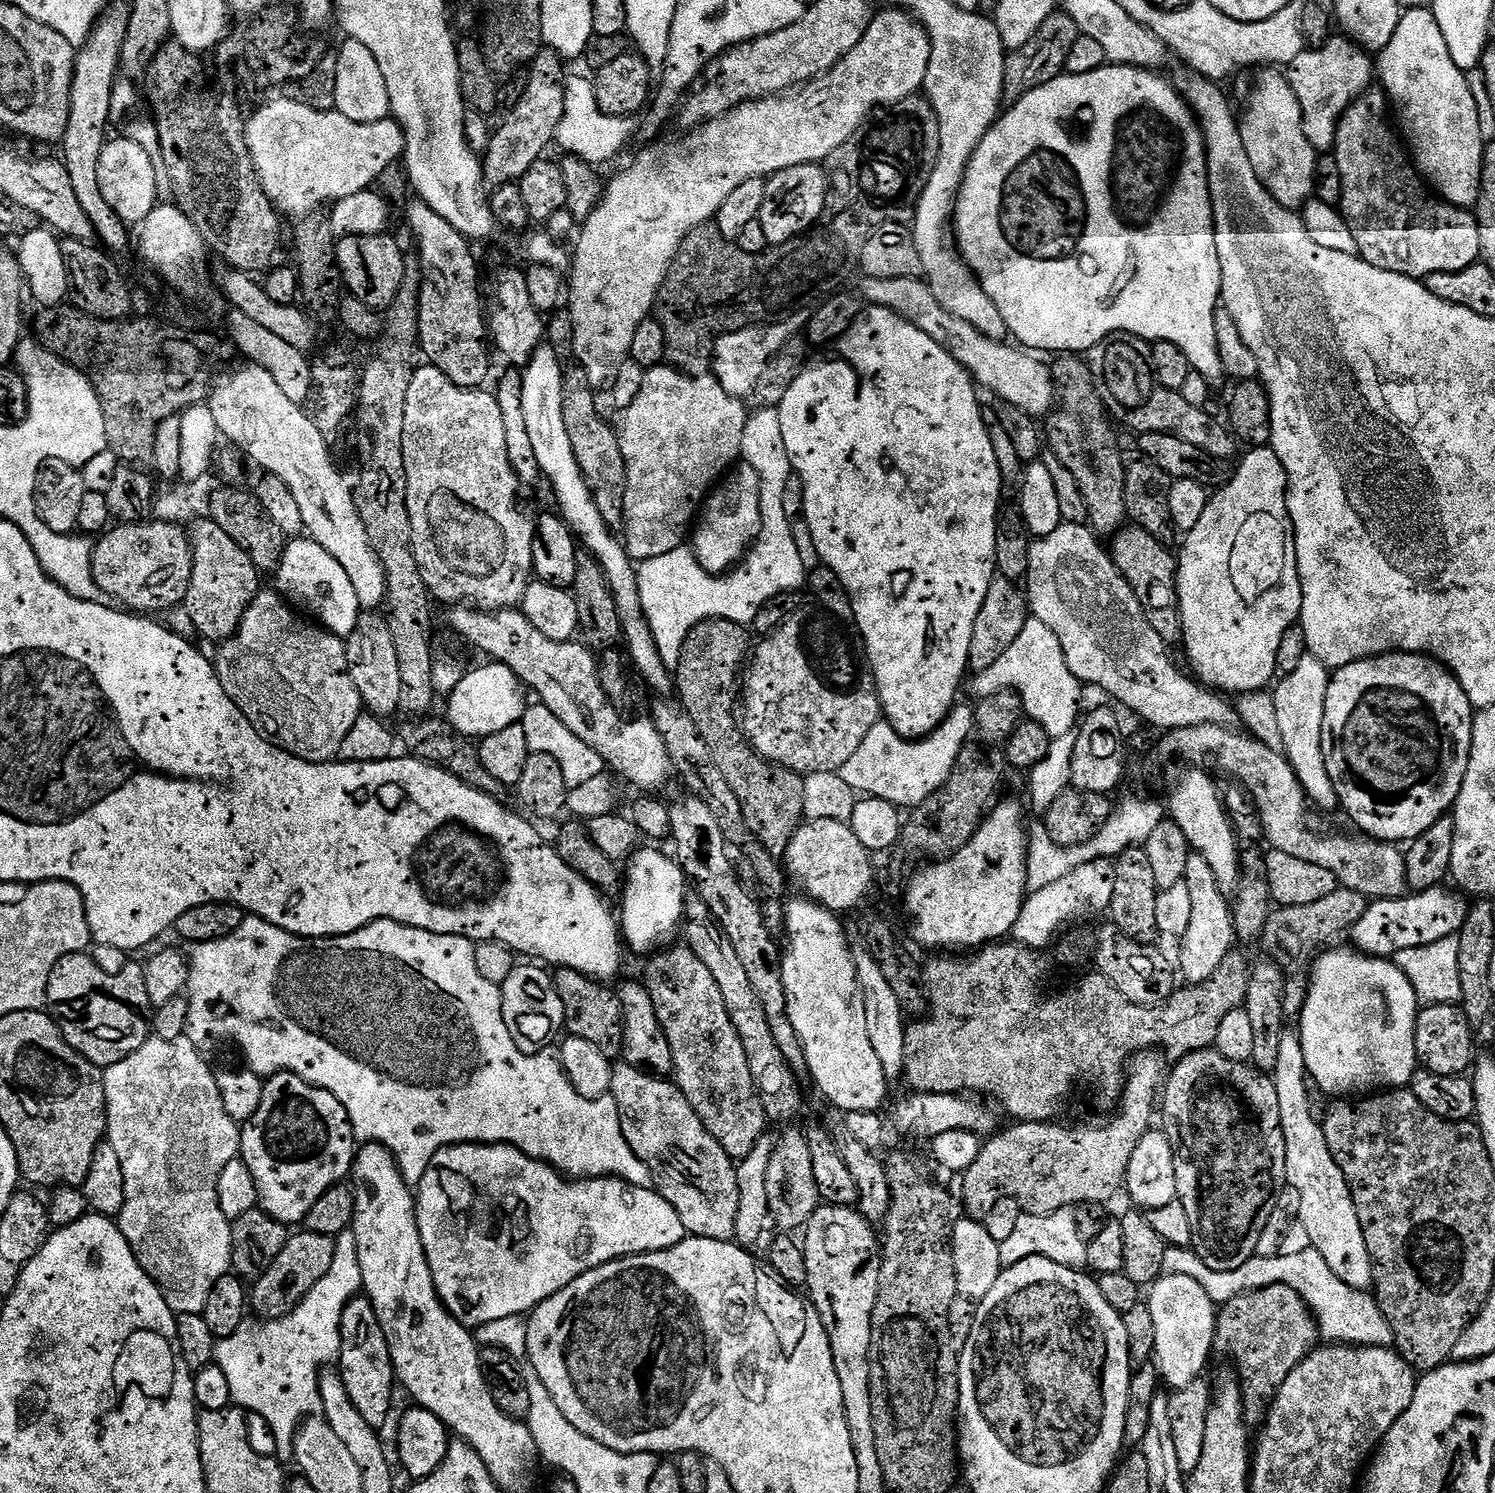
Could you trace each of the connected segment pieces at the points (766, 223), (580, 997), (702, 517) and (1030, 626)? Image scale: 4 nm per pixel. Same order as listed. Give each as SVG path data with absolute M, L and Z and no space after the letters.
M819 163L790 166L767 177L758 217L769 246L779 246L803 237L817 227L828 197L828 173Z
M568 968L559 969L554 976L558 998L564 1007L564 1028L568 1036L591 1042L597 1050L602 1050L606 1058L619 1061L624 1054L624 1019L620 1009L620 997L603 983L581 976Z
M740 462L708 493L694 524L696 560L708 572L724 574L735 569L760 535L760 479L762 473L754 466Z
M1029 618L1026 626L1022 626L1022 634L1014 638L1010 650L1006 650L1006 654L1002 654L994 666L975 673L974 679L972 692L976 698L999 696L1005 690L1018 694L1027 719L1042 725L1050 737L1070 734L1081 719L1081 682L1077 676L1070 674L1070 666L1066 666L1066 654L1062 654L1062 645L1054 630L1050 630L1050 626L1041 620Z

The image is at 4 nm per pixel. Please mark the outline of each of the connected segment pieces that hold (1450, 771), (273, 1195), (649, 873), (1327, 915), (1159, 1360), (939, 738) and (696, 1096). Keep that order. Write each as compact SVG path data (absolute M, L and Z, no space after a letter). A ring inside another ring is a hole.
M1390 652L1335 669L1331 673L1326 690L1326 710L1322 722L1322 754L1326 758L1326 770L1330 770L1330 782L1334 782L1339 807L1341 809L1344 807L1348 811L1349 818L1364 831L1361 833L1369 837L1385 842L1416 840L1455 805L1462 790L1462 782L1466 778L1466 766L1472 749L1473 719L1474 709L1470 698L1466 698L1466 690L1462 690L1456 677L1440 661L1433 660L1431 656L1414 652Z
M292 1072L267 1077L262 1102L240 1133L240 1156L256 1183L258 1204L269 1216L285 1226L299 1225L310 1214L310 1206L335 1184L347 1181L356 1161L358 1141L348 1120L348 1111L334 1094L316 1088Z
M646 846L634 852L626 864L626 879L622 889L622 901L624 900L622 936L627 947L629 944L636 952L652 954L671 945L672 935L675 932L677 935L678 925L684 914L686 877L679 863L671 855L663 856L656 849L659 847L648 847L652 848Z
M1337 886L1334 894L1328 894L1319 902L1307 906L1277 907L1269 911L1268 921L1264 924L1262 941L1268 951L1267 959L1277 965L1281 972L1291 974L1295 968L1307 969L1315 961L1321 950L1329 947L1328 940L1335 936L1351 933L1352 927L1362 918L1369 901L1349 888Z
M1165 1274L1151 1285L1149 1294L1146 1296L1146 1303L1150 1314L1154 1318L1154 1346L1156 1347L1156 1355L1154 1357L1154 1365L1158 1371L1159 1379L1169 1384L1169 1389L1191 1389L1196 1379L1204 1372L1204 1367L1208 1364L1208 1355L1213 1355L1214 1345L1216 1343L1216 1318L1218 1315L1217 1305L1213 1304L1208 1296L1206 1289L1198 1282L1194 1282L1194 1278L1189 1276L1173 1276Z
M953 707L947 718L923 738L900 736L887 722L874 725L850 762L840 768L842 780L857 794L882 798L901 810L917 808L948 781L962 746L972 733L973 709L960 707Z
M687 946L676 947L665 947L649 959L653 960L644 968L642 983L644 989L654 1001L654 1010L658 1014L658 1022L666 1034L666 1042L670 1042L670 1054L674 1054L674 1082L682 1090L686 1102L690 1102L690 1106L694 1106L694 1114L698 1114L698 1118L702 1118L702 1126L714 1138L714 1142L718 1142L718 1146L722 1146L722 1150L726 1150L726 1154L731 1160L739 1162L746 1158L746 1154L750 1154L754 1150L756 1144L765 1139L764 1124L766 1125L766 1117L764 1107L760 1097L756 1094L754 1078L750 1078L750 1066L746 1066L746 1050L742 1050L742 1038L738 1038L738 1030L734 1030L734 1022L730 1022L730 1014L726 1010L726 1002L722 999L722 990L718 990L718 982L714 982L714 974L710 974L708 967L698 959L698 954L694 954L694 950L690 950Z

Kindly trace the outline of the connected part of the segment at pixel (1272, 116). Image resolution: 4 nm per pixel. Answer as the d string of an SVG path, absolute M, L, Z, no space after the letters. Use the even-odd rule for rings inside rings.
M1268 70L1255 90L1254 96L1249 100L1248 110L1239 121L1242 142L1246 146L1246 154L1250 154L1250 166L1254 166L1254 174L1266 186L1266 190L1282 206L1293 210L1299 209L1308 203L1310 197L1316 191L1316 161L1318 149L1306 138L1302 126L1302 106L1290 86L1287 75L1278 73L1276 70Z

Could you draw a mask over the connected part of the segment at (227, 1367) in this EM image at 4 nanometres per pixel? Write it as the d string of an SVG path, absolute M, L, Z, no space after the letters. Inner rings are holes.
M351 1231L335 1237L335 1242L334 1266L330 1266L326 1278L322 1278L322 1282L318 1282L318 1286L314 1286L306 1298L302 1298L300 1305L289 1316L281 1320L256 1322L260 1324L245 1322L234 1334L230 1334L230 1338L216 1341L214 1363L220 1367L222 1374L226 1374L226 1382L230 1382L232 1404L244 1409L245 1413L257 1412L264 1416L276 1439L275 1451L281 1457L293 1455L294 1439L302 1421L320 1408L320 1373L325 1366L335 1365L340 1359L340 1323L344 1307L362 1288L362 1270L358 1266L356 1243Z

